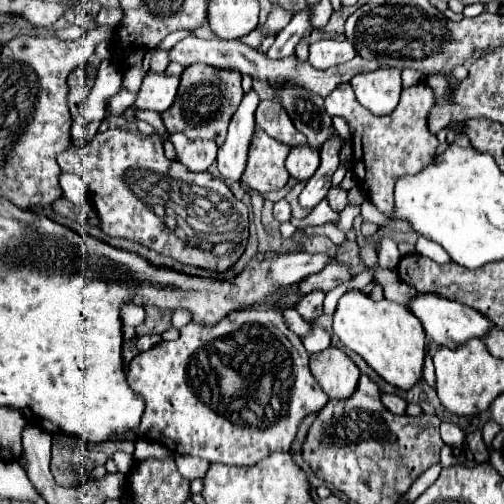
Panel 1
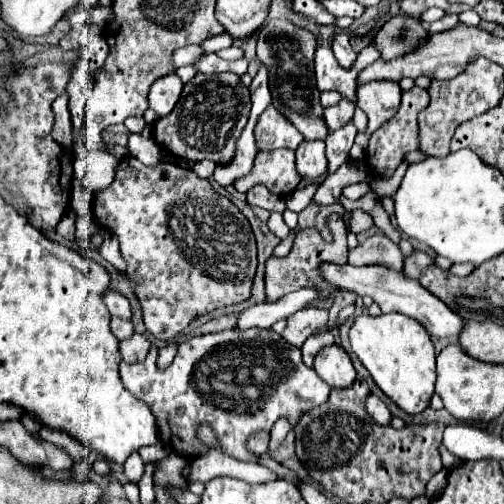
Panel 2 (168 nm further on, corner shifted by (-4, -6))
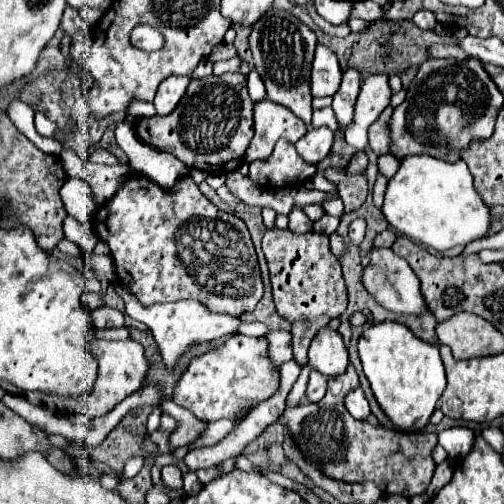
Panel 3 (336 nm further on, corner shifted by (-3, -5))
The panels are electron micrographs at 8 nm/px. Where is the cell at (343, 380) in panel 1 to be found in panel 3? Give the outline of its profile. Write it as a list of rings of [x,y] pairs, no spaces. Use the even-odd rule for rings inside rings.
[[[330,326],[318,330],[316,336],[312,338],[308,360],[310,360],[310,366],[322,372],[326,378],[344,374],[348,366],[348,350],[344,346],[340,332],[332,330]]]

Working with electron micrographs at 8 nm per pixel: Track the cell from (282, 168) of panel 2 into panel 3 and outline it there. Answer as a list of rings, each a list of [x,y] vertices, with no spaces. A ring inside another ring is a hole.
[[[286,138],[276,142],[276,148],[268,160],[256,160],[250,164],[250,180],[264,188],[286,188],[304,182],[318,172],[316,164],[308,164],[296,152],[296,146]]]

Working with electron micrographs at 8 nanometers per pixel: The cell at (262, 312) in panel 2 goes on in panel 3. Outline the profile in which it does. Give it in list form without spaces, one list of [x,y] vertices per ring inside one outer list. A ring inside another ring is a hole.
[[[116,282],[114,288],[116,288],[116,292],[122,296],[122,300],[126,304],[126,314],[130,318],[146,324],[148,330],[152,332],[152,336],[154,336],[154,340],[158,344],[160,356],[162,356],[162,360],[164,360],[168,370],[172,370],[178,364],[178,360],[186,354],[188,348],[204,344],[204,342],[212,342],[212,340],[216,340],[220,336],[230,336],[240,326],[238,318],[232,318],[232,316],[226,316],[226,314],[214,314],[214,312],[206,310],[206,306],[202,306],[196,300],[178,300],[178,302],[168,302],[168,304],[142,306],[136,300],[136,296],[132,296],[128,286],[120,286]]]

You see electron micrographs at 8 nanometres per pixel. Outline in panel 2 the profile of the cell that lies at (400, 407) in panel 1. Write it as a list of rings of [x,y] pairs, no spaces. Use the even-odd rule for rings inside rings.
[[[369,395],[369,399],[367,399],[367,413],[379,423],[379,425],[389,425],[391,423],[391,411],[387,409],[387,405],[379,399],[379,397],[375,397],[375,395]]]

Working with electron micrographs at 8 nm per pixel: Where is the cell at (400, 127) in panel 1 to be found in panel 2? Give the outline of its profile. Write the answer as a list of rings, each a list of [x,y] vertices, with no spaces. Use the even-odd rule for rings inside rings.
[[[413,87],[409,91],[403,91],[403,99],[401,99],[401,107],[397,111],[397,115],[387,121],[385,125],[381,125],[369,139],[369,147],[367,147],[367,169],[369,173],[373,173],[375,177],[381,179],[389,179],[395,169],[399,167],[399,163],[405,159],[407,153],[417,151],[419,143],[417,143],[417,115],[429,105],[429,93],[421,87]]]

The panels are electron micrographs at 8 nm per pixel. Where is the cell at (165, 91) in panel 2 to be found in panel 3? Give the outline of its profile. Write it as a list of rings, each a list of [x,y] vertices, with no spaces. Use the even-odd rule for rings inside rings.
[[[168,76],[168,78],[158,86],[158,92],[156,92],[156,98],[154,98],[156,112],[158,112],[160,116],[170,114],[170,112],[176,108],[176,104],[180,102],[180,98],[184,96],[188,84],[190,84],[190,80],[184,78],[184,76]]]

